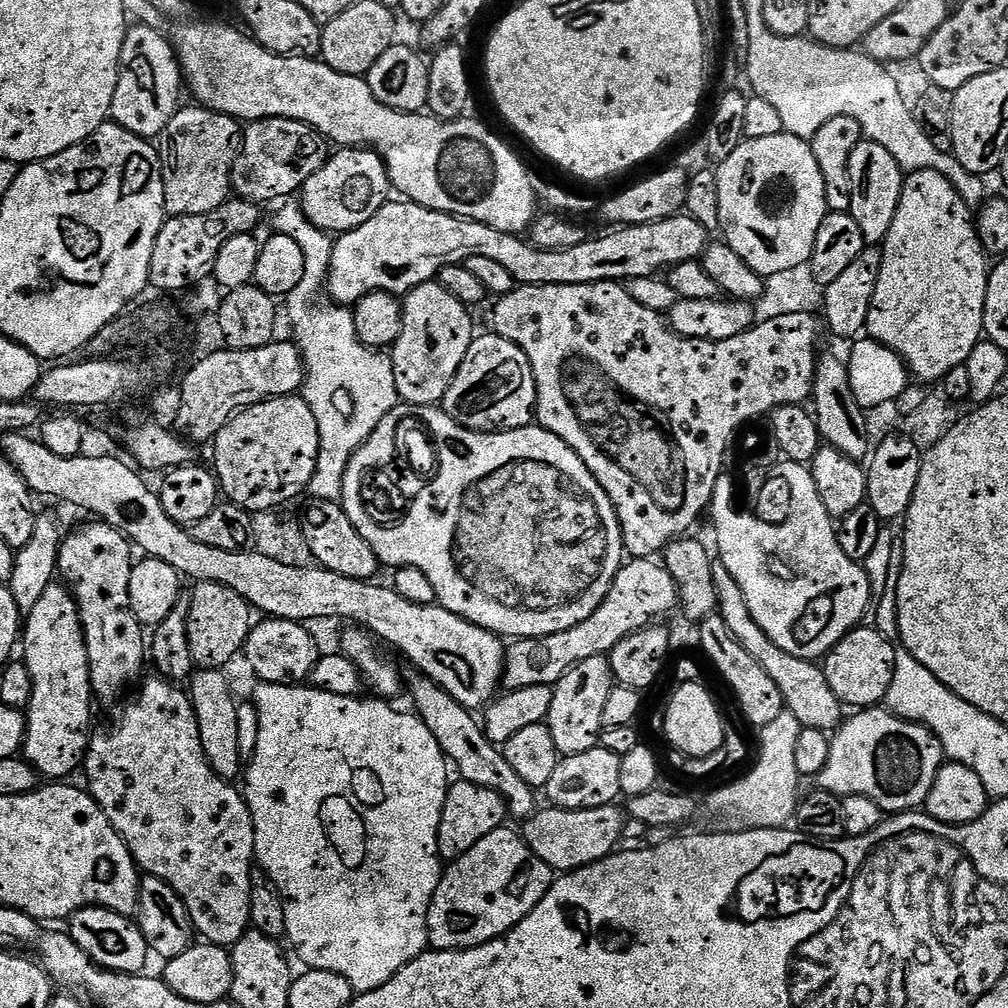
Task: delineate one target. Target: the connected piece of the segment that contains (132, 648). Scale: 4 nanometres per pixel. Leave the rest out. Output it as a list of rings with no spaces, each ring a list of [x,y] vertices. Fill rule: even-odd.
[[[103,522],[88,523],[92,524],[84,524],[77,532],[69,536],[67,533],[61,539],[58,572],[80,611],[92,695],[99,703],[101,700],[104,704],[112,704],[132,683],[135,685],[141,679],[144,660],[146,664],[146,632],[130,606],[133,545],[114,526]]]

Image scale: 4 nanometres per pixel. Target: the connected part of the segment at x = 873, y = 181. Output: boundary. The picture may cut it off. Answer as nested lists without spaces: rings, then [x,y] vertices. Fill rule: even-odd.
[[[861,139],[860,143],[854,146],[848,163],[848,191],[852,193],[850,215],[854,222],[858,222],[858,230],[862,230],[865,245],[883,245],[890,230],[890,222],[894,222],[894,210],[898,210],[898,198],[902,194],[905,175],[894,154],[878,146],[878,142]]]

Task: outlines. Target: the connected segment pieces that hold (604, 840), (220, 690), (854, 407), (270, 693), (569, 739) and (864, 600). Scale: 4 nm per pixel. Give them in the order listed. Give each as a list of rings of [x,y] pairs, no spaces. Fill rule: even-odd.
[[[616,804],[582,810],[544,806],[523,821],[522,835],[530,850],[534,850],[534,854],[538,854],[538,858],[542,858],[542,862],[546,862],[553,873],[573,872],[617,851],[626,819],[625,813],[621,809],[620,813],[618,809]]]
[[[202,668],[199,669],[191,677],[190,695],[192,698],[192,705],[196,711],[196,717],[198,718],[198,734],[202,738],[202,750],[208,755],[208,761],[210,766],[218,773],[223,780],[229,782],[235,781],[236,775],[241,775],[242,761],[239,756],[238,748],[238,700],[232,697],[232,688],[228,685],[228,680],[224,677],[223,671],[214,668]]]
[[[828,352],[819,357],[816,362],[816,373],[812,383],[810,408],[816,417],[816,425],[820,431],[821,441],[827,447],[846,454],[846,458],[863,461],[869,455],[868,420],[865,409],[858,406],[854,394],[850,390],[848,365],[834,353]]]
[[[260,682],[255,686],[257,688],[254,703],[257,713],[260,715],[258,718],[258,742],[252,759],[247,761],[246,764],[248,785],[243,785],[242,788],[244,798],[248,802],[248,809],[252,815],[252,821],[254,822],[255,863],[275,882],[282,894],[284,909],[286,910],[286,940],[292,943],[293,950],[300,955],[300,960],[304,963],[303,967],[308,970],[317,968],[318,970],[330,970],[334,974],[342,974],[342,978],[346,978],[346,982],[350,982],[353,993],[373,992],[381,988],[386,982],[390,982],[390,978],[394,978],[394,974],[398,974],[398,970],[402,970],[402,966],[414,962],[414,958],[421,956],[429,947],[428,907],[434,898],[434,890],[438,890],[438,882],[442,875],[442,861],[440,851],[438,850],[438,826],[440,825],[440,821],[444,819],[444,803],[446,802],[446,794],[450,787],[450,779],[448,780],[448,772],[450,773],[449,761],[446,759],[443,750],[438,746],[438,738],[434,738],[434,734],[430,734],[430,726],[426,726],[426,722],[422,722],[419,716],[411,711],[408,711],[409,713],[399,712],[398,709],[391,708],[388,705],[391,703],[387,699],[371,698],[372,700],[364,700],[365,698],[354,696],[339,696],[338,694],[327,693],[326,690],[313,686],[297,686],[296,684],[265,684]]]
[[[607,656],[586,658],[586,662],[578,662],[578,666],[571,668],[554,685],[546,723],[561,757],[586,754],[586,750],[599,745],[602,709],[606,707],[606,698],[610,698],[613,686],[614,677]]]
[[[784,460],[772,465],[767,473],[768,481],[760,488],[752,508],[739,512],[732,505],[732,480],[728,474],[717,478],[710,505],[710,517],[716,532],[724,536],[724,556],[722,562],[730,570],[734,582],[742,586],[744,604],[750,610],[754,622],[786,654],[813,662],[831,651],[848,632],[861,623],[864,615],[869,615],[874,600],[874,588],[864,573],[863,563],[846,558],[838,542],[837,525],[832,515],[822,506],[818,498],[818,486],[814,486],[811,467]]]

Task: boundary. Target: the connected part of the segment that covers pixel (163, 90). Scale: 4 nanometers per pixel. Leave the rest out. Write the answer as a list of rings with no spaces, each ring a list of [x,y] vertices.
[[[136,24],[124,33],[120,77],[114,90],[111,119],[118,126],[145,138],[163,137],[166,126],[181,107],[182,73],[171,39],[148,24]]]

